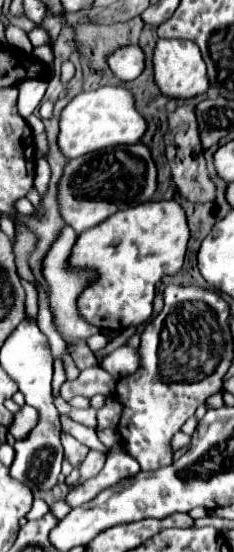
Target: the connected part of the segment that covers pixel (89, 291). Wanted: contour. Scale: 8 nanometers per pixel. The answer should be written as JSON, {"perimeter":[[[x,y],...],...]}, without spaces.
{"perimeter":[[[160,200],[160,202],[146,202],[136,208],[128,208],[116,212],[104,224],[96,228],[88,228],[88,232],[80,232],[76,238],[76,248],[72,248],[72,264],[80,264],[80,268],[96,268],[100,272],[100,280],[92,280],[80,292],[80,316],[88,320],[92,326],[104,330],[126,330],[130,326],[138,326],[146,322],[152,314],[152,300],[156,294],[156,282],[166,274],[176,274],[186,256],[188,244],[188,226],[186,214],[176,202]]]}

